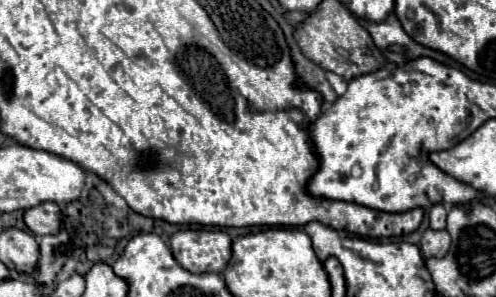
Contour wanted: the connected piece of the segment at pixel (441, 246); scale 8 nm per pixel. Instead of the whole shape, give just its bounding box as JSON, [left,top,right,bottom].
[421,229,451,259]

